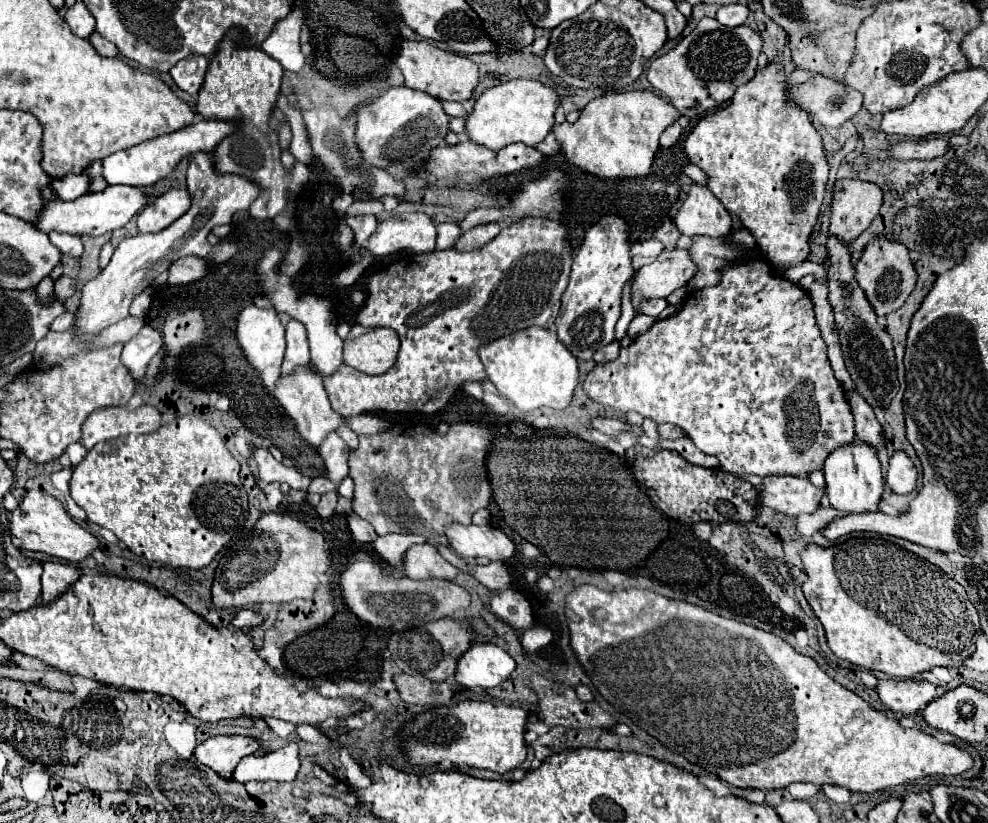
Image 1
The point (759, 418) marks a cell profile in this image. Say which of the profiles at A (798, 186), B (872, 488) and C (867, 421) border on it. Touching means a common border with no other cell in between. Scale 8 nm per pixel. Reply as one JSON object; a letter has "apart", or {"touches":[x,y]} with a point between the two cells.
{"A":{"touches":[758,246]},"B":{"touches":[834,448]},"C":{"touches":[849,413]}}

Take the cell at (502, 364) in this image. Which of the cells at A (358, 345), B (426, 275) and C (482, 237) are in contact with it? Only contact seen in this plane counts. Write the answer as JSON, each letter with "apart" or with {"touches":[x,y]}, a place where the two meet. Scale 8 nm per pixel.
{"A":"apart","B":{"touches":[501,337]},"C":"apart"}

